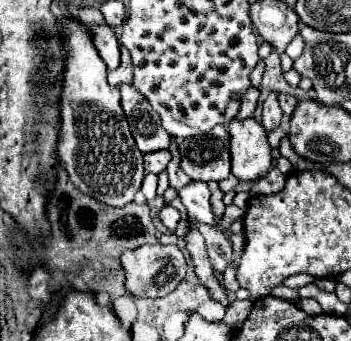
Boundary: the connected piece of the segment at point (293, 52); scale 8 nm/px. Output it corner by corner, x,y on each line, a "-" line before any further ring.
297,34
297,36
291,40
291,44
287,46
287,50
285,50
285,52
287,52
287,56
289,56
289,58
293,58
293,60
295,60
303,50
305,50
305,42
303,42
301,34

